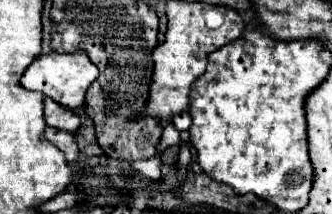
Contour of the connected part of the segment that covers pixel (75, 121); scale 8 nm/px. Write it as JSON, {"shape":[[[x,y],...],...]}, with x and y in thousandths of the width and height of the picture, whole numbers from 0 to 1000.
{"shape":[[[133,453],[133,565],[145,593],[169,593],[205,621],[223,621],[241,584],[241,547],[223,519],[187,500],[151,453]]]}

